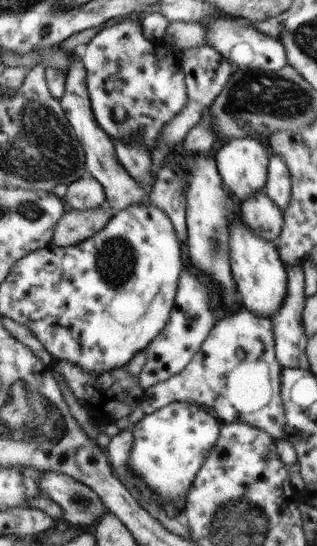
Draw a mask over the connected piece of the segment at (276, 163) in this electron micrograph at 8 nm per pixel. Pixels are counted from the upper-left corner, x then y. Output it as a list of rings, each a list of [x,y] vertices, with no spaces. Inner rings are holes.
[[[272,153],[269,156],[267,179],[265,194],[284,213],[286,207],[290,205],[290,198],[292,197],[291,175],[286,163],[278,155]]]

